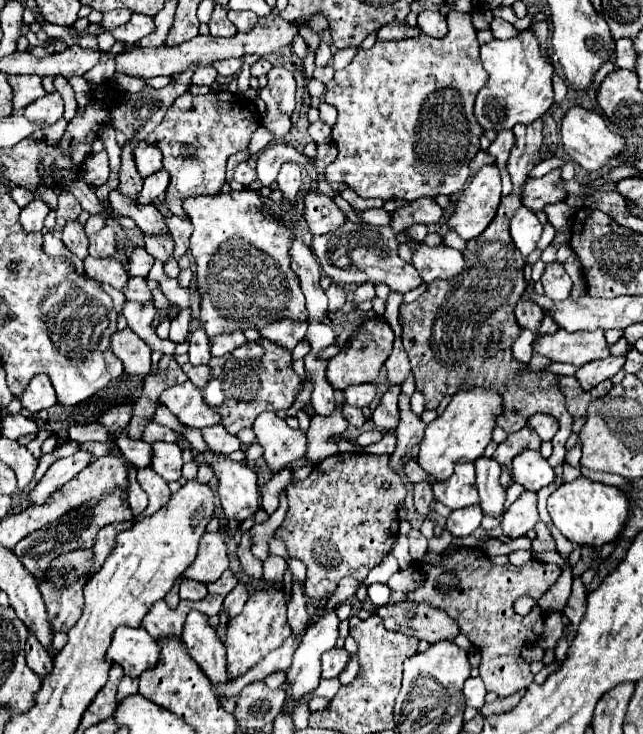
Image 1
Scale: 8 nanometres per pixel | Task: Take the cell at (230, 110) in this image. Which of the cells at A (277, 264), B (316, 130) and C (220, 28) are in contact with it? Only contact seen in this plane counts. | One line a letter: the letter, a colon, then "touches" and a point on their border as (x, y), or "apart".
A: touches (192, 196)
B: apart
C: apart

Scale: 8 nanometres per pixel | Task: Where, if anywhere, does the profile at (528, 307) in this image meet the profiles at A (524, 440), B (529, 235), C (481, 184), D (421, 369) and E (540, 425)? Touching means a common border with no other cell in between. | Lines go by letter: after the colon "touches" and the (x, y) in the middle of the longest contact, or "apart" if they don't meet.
A: apart
B: apart
C: apart
D: touches (514, 315)
E: apart

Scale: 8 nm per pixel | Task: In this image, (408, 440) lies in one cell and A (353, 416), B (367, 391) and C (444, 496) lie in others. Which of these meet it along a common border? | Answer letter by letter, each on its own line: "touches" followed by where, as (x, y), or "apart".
A: apart
B: apart
C: apart

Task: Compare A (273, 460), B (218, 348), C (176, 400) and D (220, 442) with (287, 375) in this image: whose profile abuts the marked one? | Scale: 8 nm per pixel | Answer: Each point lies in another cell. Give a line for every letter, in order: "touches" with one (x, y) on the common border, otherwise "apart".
A: touches (259, 414)
B: touches (229, 351)
C: touches (210, 406)
D: touches (226, 430)

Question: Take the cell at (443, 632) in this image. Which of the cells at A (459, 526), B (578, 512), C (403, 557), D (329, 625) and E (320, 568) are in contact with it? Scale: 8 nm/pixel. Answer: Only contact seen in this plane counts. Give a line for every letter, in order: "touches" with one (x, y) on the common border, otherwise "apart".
A: apart
B: apart
C: apart
D: apart
E: apart

